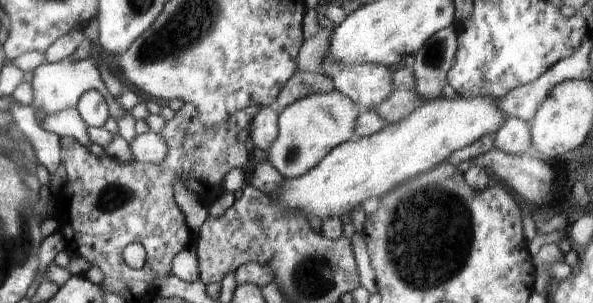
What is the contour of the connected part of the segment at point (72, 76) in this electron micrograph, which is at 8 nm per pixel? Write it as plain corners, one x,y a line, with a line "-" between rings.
70,57
55,63
44,62
30,72
28,78
31,81
31,88
33,88
33,101
31,104
35,108
35,114
43,111
47,117
67,108
77,108
79,97
85,94
86,91
94,89
105,97
110,116
115,118
123,114
121,104
108,91
103,80
101,80
99,69
95,68
95,64
91,60
75,60

